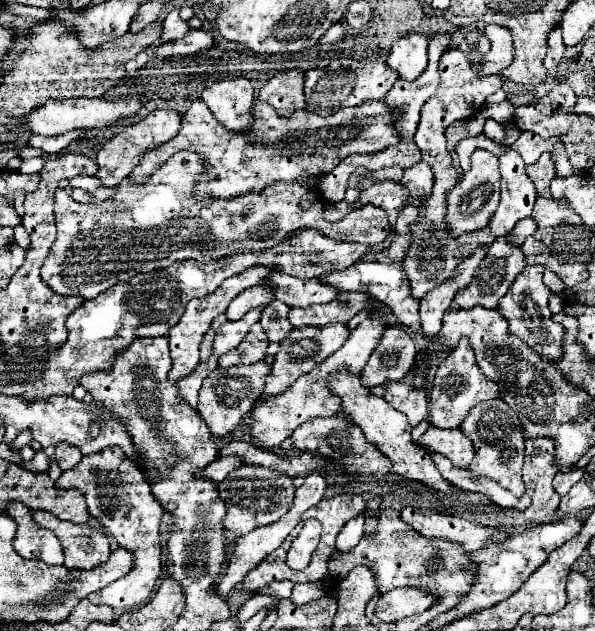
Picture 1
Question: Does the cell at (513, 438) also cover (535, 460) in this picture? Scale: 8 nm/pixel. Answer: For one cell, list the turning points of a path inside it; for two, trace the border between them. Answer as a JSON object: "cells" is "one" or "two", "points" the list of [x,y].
{"cells":"two","points":[[524,433],[524,453],[526,454],[526,456],[524,459],[522,469],[522,479],[524,482],[524,489],[526,489],[526,493]]}

